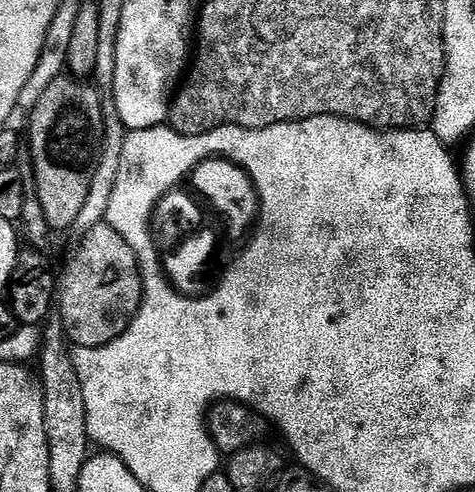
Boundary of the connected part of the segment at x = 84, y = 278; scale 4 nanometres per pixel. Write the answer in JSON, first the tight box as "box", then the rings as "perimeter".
{"box":[61,224,143,349],"perimeter":[[[99,224],[86,237],[79,250],[75,253],[75,259],[67,271],[67,282],[61,285],[61,305],[63,301],[63,314],[61,320],[67,327],[68,338],[76,346],[84,349],[96,349],[107,345],[113,339],[117,339],[127,331],[131,320],[137,315],[139,306],[143,304],[143,271],[139,267],[139,260],[125,243],[125,239],[111,225]]]}

